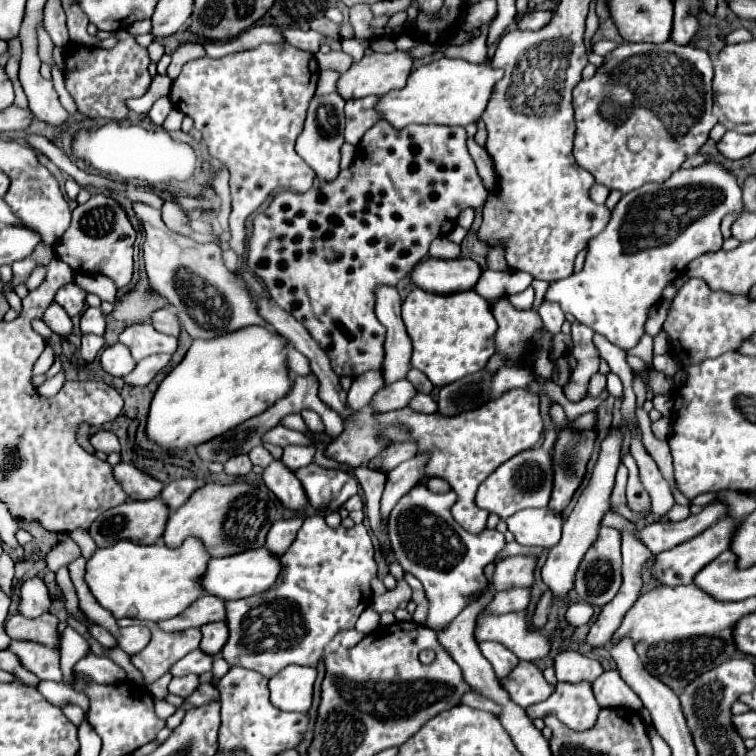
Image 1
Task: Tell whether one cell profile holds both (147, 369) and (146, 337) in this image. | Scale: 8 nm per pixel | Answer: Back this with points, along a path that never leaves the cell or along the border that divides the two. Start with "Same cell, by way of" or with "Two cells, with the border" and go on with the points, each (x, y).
Two cells, with the border (137, 363), (140, 363), (140, 360), (143, 360), (148, 356), (153, 356), (154, 354), (168, 353), (172, 355)

